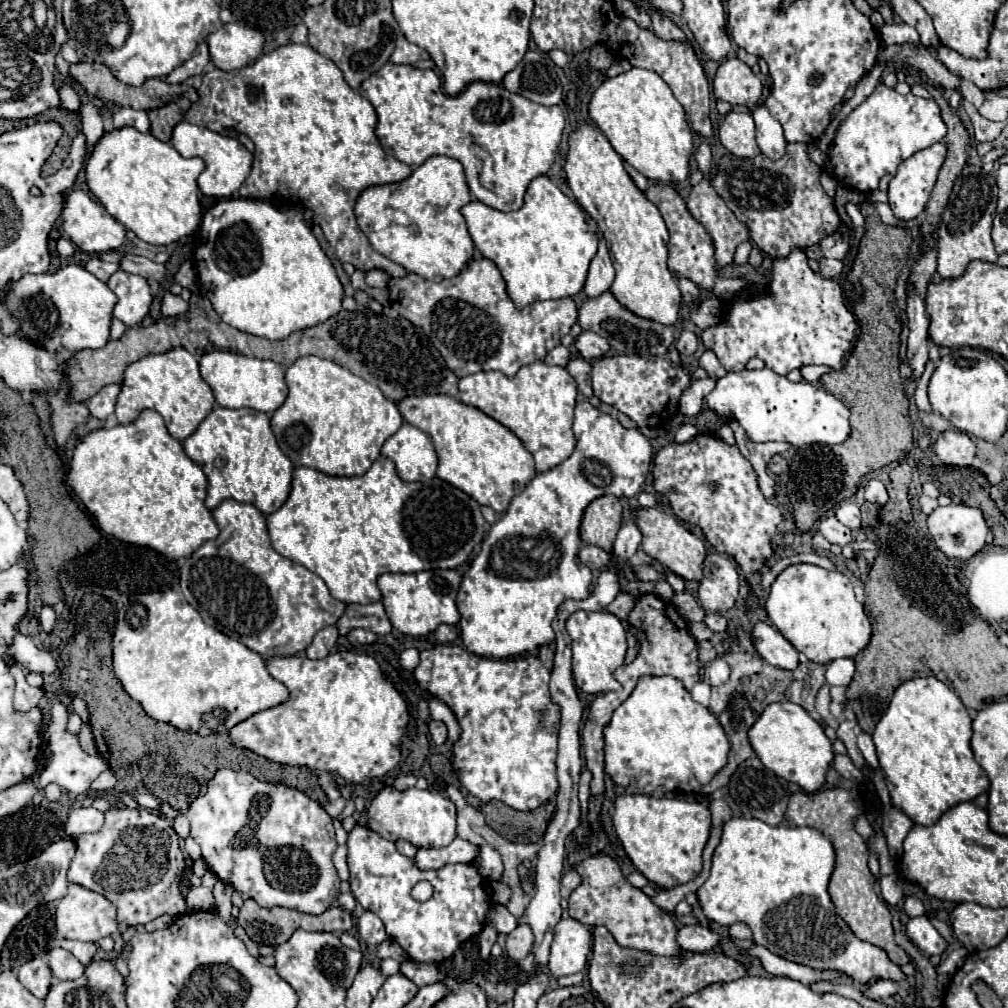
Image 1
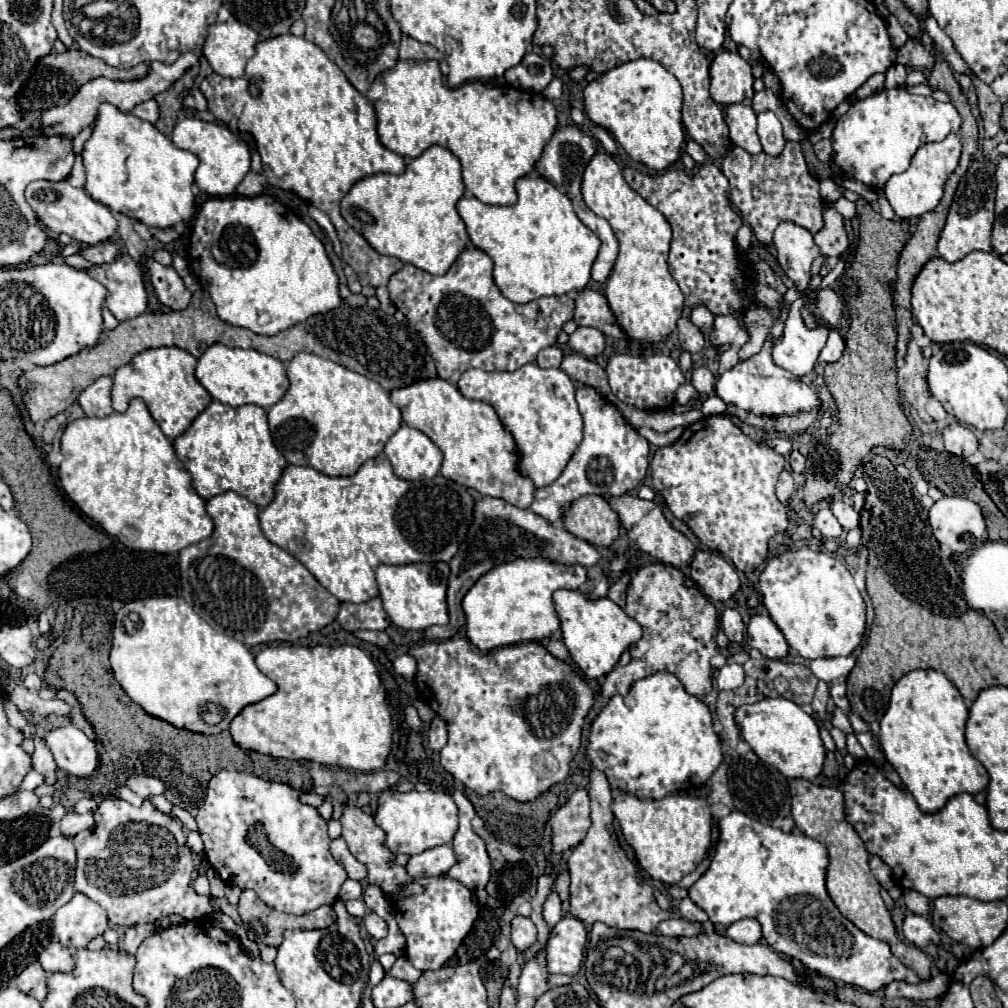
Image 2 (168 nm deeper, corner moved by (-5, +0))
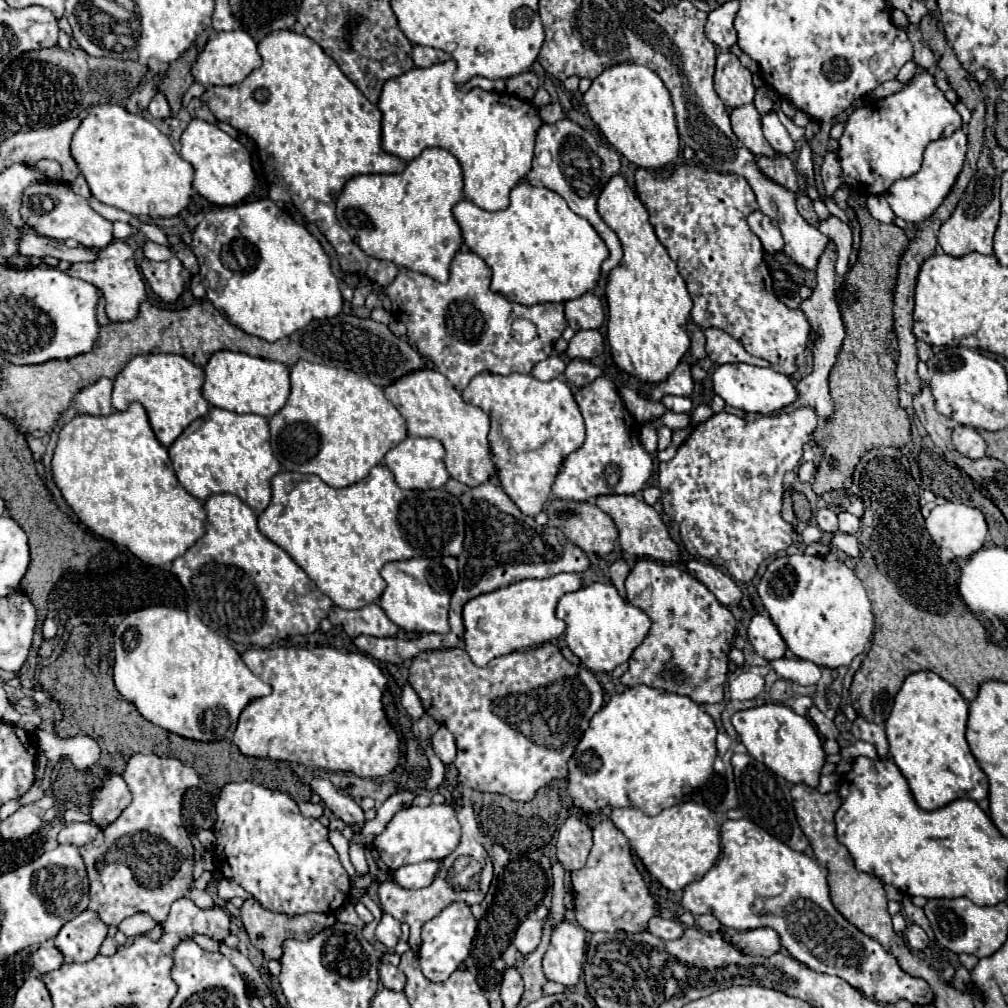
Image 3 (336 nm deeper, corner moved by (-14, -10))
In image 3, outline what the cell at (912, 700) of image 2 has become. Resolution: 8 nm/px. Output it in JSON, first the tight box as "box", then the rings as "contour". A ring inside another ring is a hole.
{"box":[886,671,988,811],"contour":[[[932,671],[908,675],[894,699],[886,719],[890,757],[906,777],[916,803],[926,811],[940,809],[962,797],[974,801],[988,797],[988,777],[978,767],[964,737],[966,719],[968,701]]]}

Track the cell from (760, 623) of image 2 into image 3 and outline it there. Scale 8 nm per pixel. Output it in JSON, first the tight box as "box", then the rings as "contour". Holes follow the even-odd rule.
{"box":[748,615,786,661],"contour":[[[754,615],[752,617],[752,621],[748,625],[748,641],[752,643],[754,651],[768,661],[784,657],[786,643],[780,637],[776,625],[772,623],[772,619],[768,615]]]}

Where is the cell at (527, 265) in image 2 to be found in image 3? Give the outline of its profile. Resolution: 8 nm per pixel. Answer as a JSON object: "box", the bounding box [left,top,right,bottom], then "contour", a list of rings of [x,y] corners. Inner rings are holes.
{"box":[452,181,608,305],"contour":[[[526,181],[518,183],[510,191],[510,205],[502,211],[490,213],[464,199],[452,207],[452,213],[460,225],[462,239],[468,245],[468,249],[480,255],[492,269],[490,289],[514,303],[536,305],[578,299],[580,295],[596,287],[596,281],[600,277],[600,265],[608,257],[608,247],[594,231],[594,227],[586,219],[572,213],[566,201],[556,191],[550,191],[546,187],[534,187]]]}

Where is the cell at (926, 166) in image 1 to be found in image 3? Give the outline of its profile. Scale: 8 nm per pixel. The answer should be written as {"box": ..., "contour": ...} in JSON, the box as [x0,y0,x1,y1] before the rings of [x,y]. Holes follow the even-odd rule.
{"box":[886,129,968,223],"contour":[[[956,129],[950,137],[940,137],[940,139],[932,141],[924,149],[924,161],[922,161],[920,171],[916,175],[898,179],[886,191],[886,201],[890,203],[894,215],[908,221],[908,223],[920,223],[920,221],[928,219],[938,209],[938,205],[944,201],[944,197],[950,193],[958,173],[962,171],[966,149],[968,149],[966,147],[966,133],[962,129]]]}

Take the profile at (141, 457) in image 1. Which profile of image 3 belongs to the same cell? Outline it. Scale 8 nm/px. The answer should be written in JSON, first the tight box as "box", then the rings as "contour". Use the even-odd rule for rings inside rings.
{"box":[50,403,206,565],"contour":[[[130,403],[126,411],[114,411],[100,417],[76,415],[58,433],[50,469],[66,503],[88,529],[120,547],[130,549],[130,553],[148,565],[164,565],[174,561],[176,557],[184,555],[184,551],[192,547],[192,543],[196,543],[196,539],[200,539],[206,531],[206,511],[202,501],[192,497],[178,483],[168,449],[162,447],[154,437],[148,415],[140,403]]]}

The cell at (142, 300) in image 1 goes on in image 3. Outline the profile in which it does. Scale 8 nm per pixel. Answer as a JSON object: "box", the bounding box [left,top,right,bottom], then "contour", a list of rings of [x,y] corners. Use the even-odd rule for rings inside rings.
{"box":[66,241,146,321],"contour":[[[112,241],[110,245],[100,249],[98,257],[90,263],[72,263],[66,273],[70,277],[88,281],[102,291],[104,301],[106,301],[104,311],[106,311],[110,321],[130,321],[130,319],[134,319],[136,313],[138,313],[138,305],[142,301],[146,301],[146,285],[144,285],[144,279],[138,271],[134,251],[124,241]]]}

